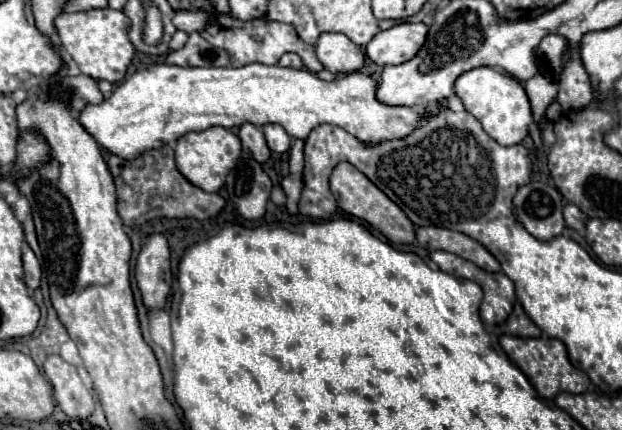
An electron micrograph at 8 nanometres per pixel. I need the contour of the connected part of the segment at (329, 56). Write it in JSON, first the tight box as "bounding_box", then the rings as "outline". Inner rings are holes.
{"bounding_box":[316,33,364,73],"outline":[[[320,33],[318,41],[316,41],[316,55],[318,55],[318,61],[332,73],[352,73],[352,71],[358,71],[362,65],[364,65],[364,51],[362,47],[354,45],[346,35],[342,33]]]}

